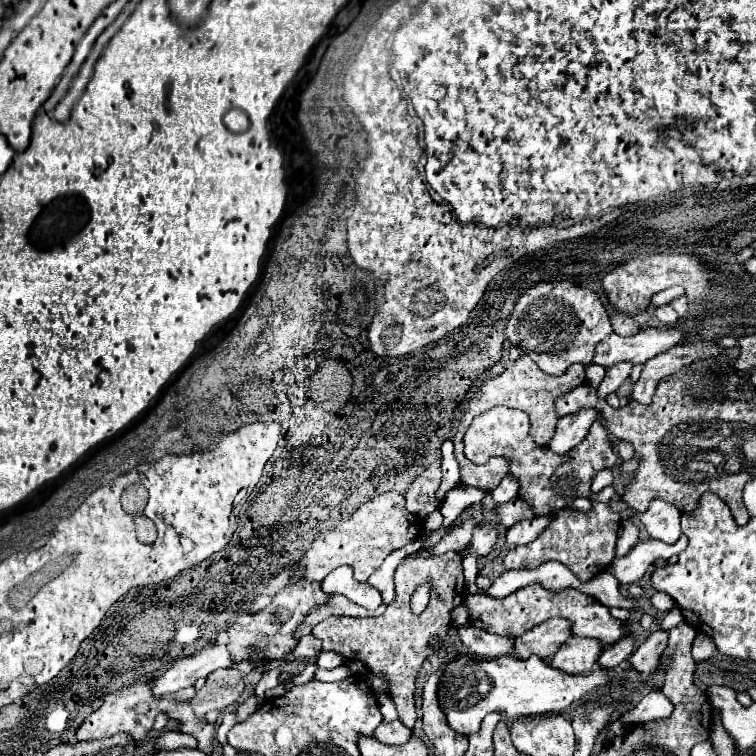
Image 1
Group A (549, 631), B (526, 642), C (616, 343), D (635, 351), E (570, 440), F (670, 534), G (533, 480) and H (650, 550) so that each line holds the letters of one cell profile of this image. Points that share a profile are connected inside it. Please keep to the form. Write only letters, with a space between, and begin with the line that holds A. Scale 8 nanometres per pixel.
A B
C D
E
F
G
H

